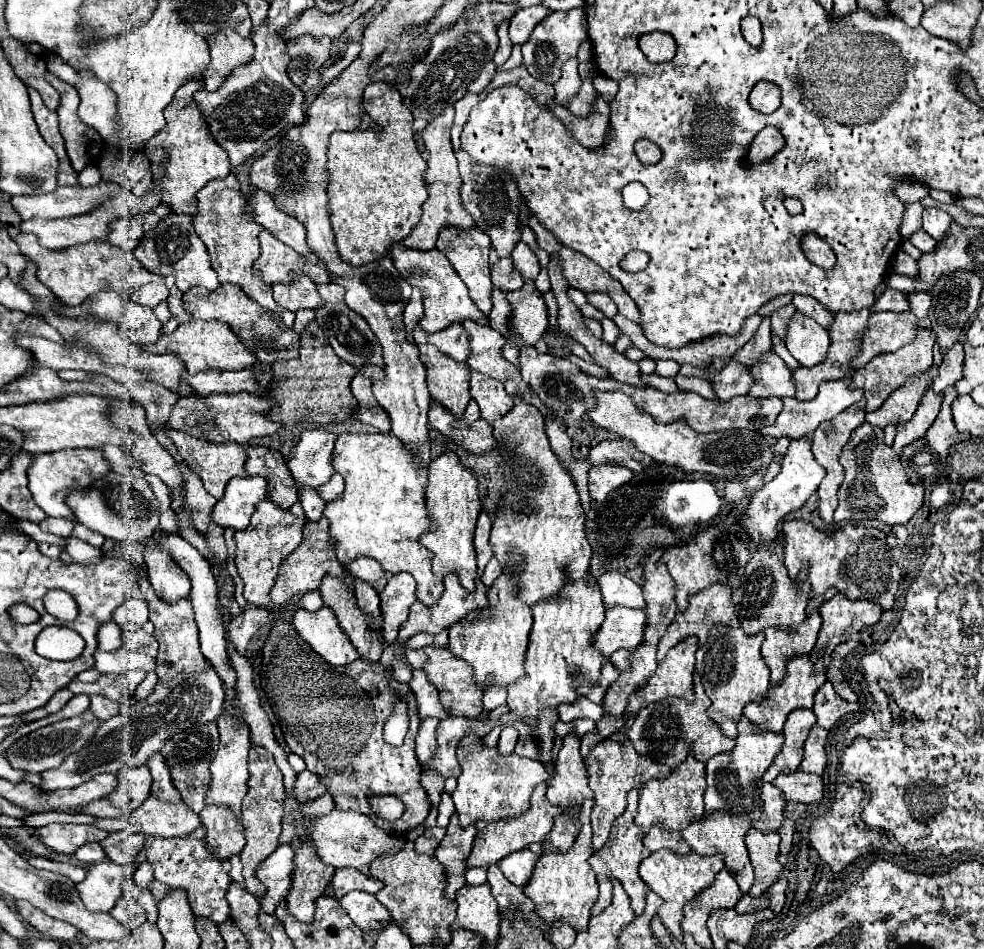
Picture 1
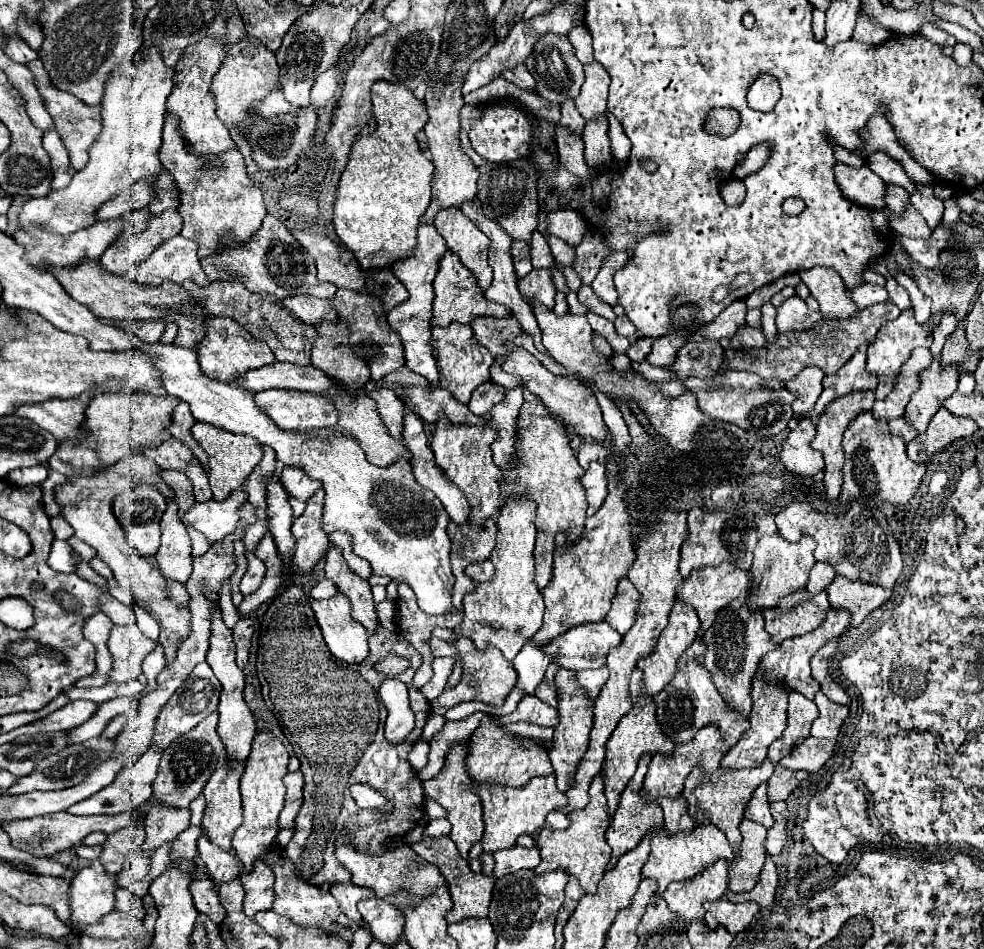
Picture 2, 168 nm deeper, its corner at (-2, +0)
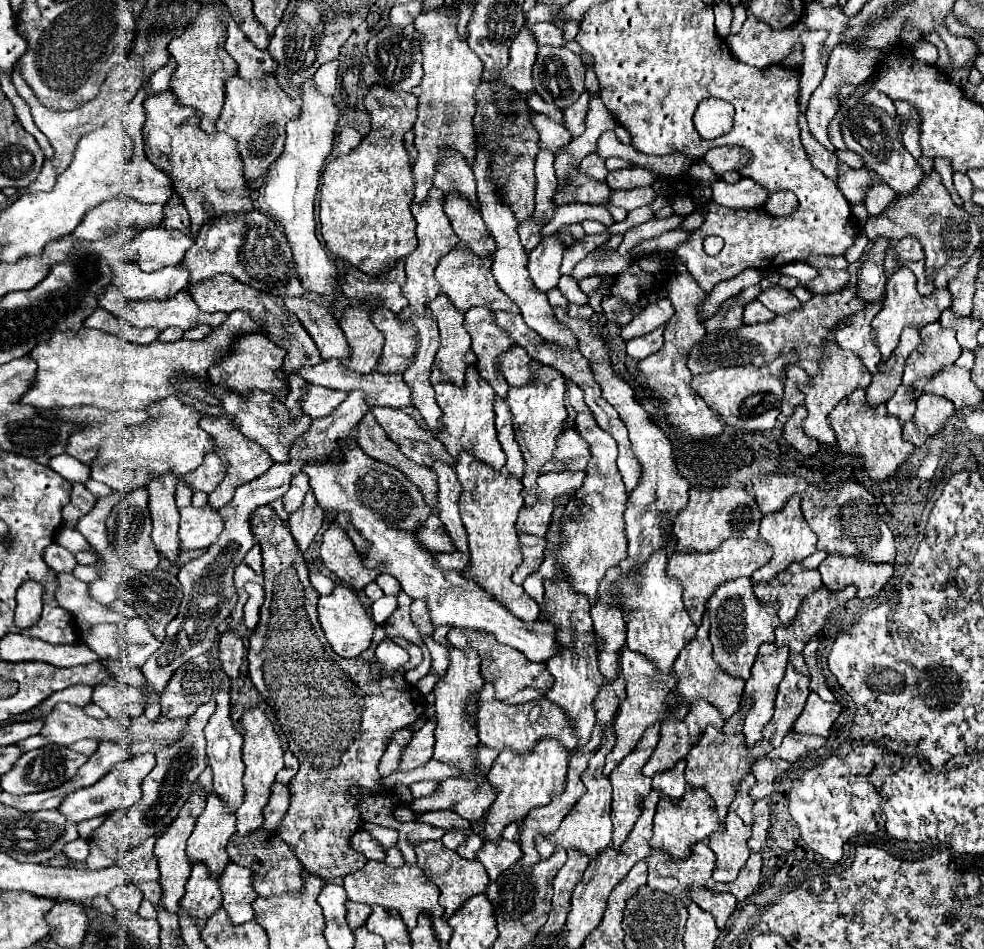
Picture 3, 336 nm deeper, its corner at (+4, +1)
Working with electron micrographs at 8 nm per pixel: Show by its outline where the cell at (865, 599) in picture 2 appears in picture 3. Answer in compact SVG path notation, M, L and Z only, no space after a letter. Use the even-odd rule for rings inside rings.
M829 554L819 564L821 578L829 590L841 590L849 584L859 588L859 598L877 596L893 576L893 562L865 562L857 556Z

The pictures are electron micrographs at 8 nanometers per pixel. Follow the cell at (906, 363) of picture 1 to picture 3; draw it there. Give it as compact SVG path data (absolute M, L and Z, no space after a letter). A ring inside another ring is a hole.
M901 266L897 272L893 272L887 278L887 286L885 286L887 298L883 302L883 310L871 322L873 332L877 336L877 346L879 346L881 354L883 354L883 360L887 360L889 354L897 348L899 334L901 334L903 328L907 328L907 326L923 328L925 324L939 320L941 312L945 308L949 308L951 302L953 302L949 290L933 290L929 296L921 296L915 286L917 286L917 276L909 268L905 268L905 266Z

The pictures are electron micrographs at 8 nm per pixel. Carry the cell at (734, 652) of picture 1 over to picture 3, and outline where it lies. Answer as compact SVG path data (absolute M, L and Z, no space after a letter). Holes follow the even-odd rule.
M735 578L731 582L723 582L723 586L717 586L707 606L707 614L711 618L709 632L715 660L727 674L747 680L761 642L775 642L773 630L781 624L777 618L777 610L773 606L763 606L761 600L755 598L749 578Z

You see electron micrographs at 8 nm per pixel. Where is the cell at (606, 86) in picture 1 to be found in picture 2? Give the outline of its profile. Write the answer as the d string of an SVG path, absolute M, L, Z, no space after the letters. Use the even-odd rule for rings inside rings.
M610 112L607 114L609 122L609 139L611 139L611 153L615 161L625 161L630 155L631 142L625 134L623 127L614 115Z

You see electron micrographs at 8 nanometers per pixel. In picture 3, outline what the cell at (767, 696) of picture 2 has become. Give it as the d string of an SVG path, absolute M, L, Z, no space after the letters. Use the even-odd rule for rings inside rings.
M765 642L759 646L759 654L757 660L751 668L751 678L745 682L745 696L751 698L751 708L745 714L745 724L743 724L743 734L747 740L747 746L751 748L755 742L761 740L761 730L763 726L771 720L773 716L773 702L775 702L775 694L777 694L777 686L785 674L785 664L787 664L787 650L785 648L777 648L775 642Z

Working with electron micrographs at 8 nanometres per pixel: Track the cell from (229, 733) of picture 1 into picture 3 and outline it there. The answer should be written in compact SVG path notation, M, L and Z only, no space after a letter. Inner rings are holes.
M211 794L207 798L207 808L197 818L195 830L187 840L185 852L189 854L189 862L205 864L209 874L217 878L229 862L225 846L233 834L235 834L235 814L231 814L227 806L223 806L219 796Z

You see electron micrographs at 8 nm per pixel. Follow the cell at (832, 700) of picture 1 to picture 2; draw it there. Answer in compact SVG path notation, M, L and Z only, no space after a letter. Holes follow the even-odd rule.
M823 691L815 695L815 705L819 709L819 717L813 721L811 735L813 737L823 737L823 739L835 739L839 735L839 727L849 715L847 705L837 705L831 699L825 697Z

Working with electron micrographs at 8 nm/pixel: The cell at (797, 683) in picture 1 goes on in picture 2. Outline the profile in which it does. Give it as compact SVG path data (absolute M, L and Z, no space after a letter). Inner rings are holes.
M831 609L827 613L827 619L823 621L823 627L817 627L815 631L803 635L803 637L795 637L795 639L787 639L783 641L775 651L767 653L763 659L761 659L761 665L765 669L765 675L775 679L775 681L781 681L783 687L787 691L797 691L797 693L805 693L807 699L813 699L815 693L819 691L819 683L813 679L811 675L811 667L809 667L809 661L811 657L815 655L815 651L819 651L819 647L823 647L823 643L839 637L845 629L849 627L849 611L835 611Z

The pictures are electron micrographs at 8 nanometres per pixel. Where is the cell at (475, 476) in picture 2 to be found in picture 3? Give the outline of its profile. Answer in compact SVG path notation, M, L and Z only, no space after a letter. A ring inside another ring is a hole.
M469 366L465 374L465 384L463 386L453 386L451 382L441 382L435 384L435 394L437 394L437 404L443 410L441 424L443 430L435 434L447 448L447 452L459 460L459 454L465 450L479 458L481 462L489 464L495 470L501 470L505 466L505 452L501 450L501 444L497 440L497 430L495 430L495 414L493 414L493 402L495 394L493 388L487 382L481 382L481 376L473 366Z

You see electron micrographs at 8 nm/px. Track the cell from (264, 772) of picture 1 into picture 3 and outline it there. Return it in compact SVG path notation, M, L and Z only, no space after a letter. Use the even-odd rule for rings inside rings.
M247 708L243 714L243 762L245 762L245 800L239 806L237 814L237 834L245 836L263 824L263 806L267 804L271 796L271 784L275 782L277 772L283 768L283 748L281 738L273 730L273 724L269 722L267 714L261 708Z

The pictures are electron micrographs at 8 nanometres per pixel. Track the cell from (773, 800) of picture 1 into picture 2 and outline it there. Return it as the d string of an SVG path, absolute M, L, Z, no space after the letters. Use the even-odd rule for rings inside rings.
M761 783L757 789L755 789L755 793L753 793L753 797L751 797L751 801L749 801L749 805L747 805L747 809L745 809L745 819L751 819L751 821L757 821L757 823L761 823L761 825L765 825L767 829L775 823L775 819L773 819L773 815L769 813L769 799L767 799L767 783Z

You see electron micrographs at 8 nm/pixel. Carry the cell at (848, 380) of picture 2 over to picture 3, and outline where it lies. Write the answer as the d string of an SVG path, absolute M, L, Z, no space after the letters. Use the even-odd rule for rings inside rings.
M869 302L869 310L861 310L861 314L853 314L845 328L835 332L835 338L843 350L851 350L861 356L863 364L871 374L877 372L877 364L881 362L881 352L873 346L873 330L871 320L881 310L881 302Z

